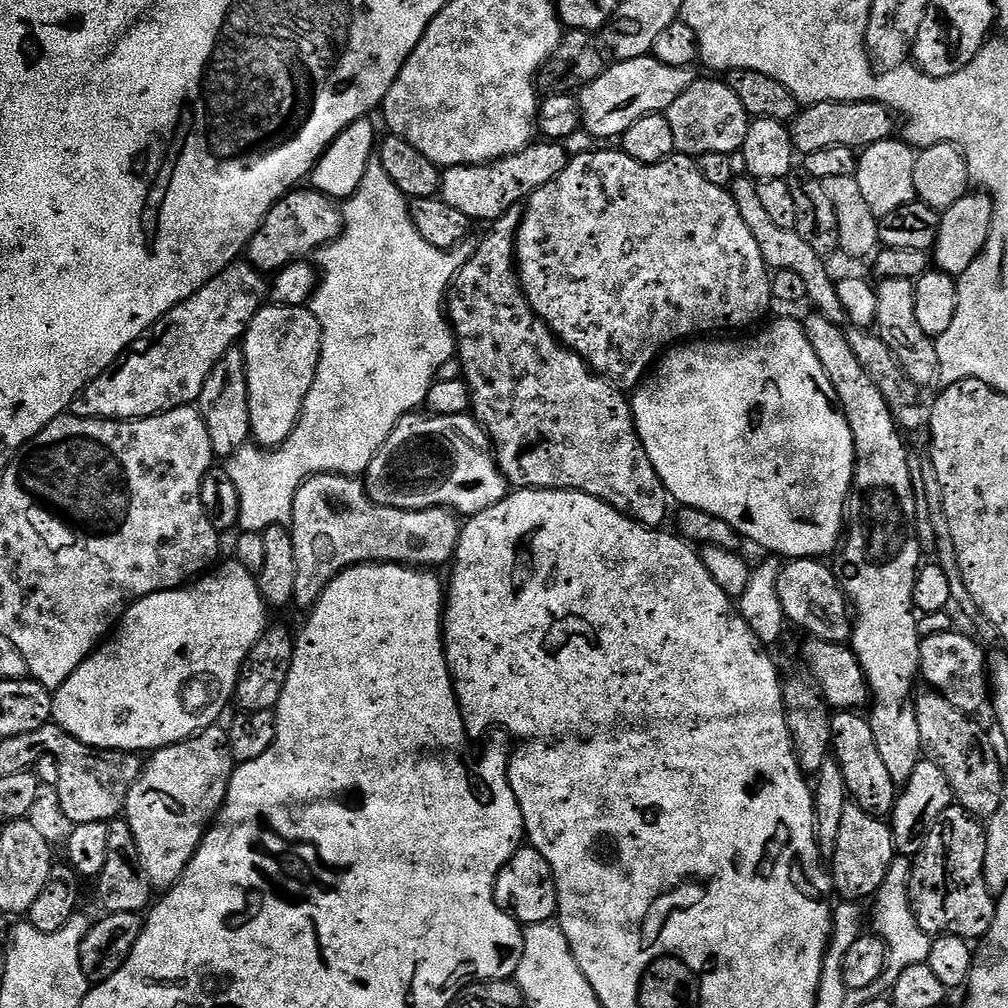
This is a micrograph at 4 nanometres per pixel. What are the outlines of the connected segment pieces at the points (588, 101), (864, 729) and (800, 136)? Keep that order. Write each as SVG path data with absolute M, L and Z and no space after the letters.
M649 54L647 56L639 56L638 58L630 58L629 60L616 60L612 65L605 67L604 73L601 74L597 80L590 82L582 91L579 93L578 99L580 101L580 111L582 115L582 128L586 133L589 132L592 136L616 136L616 138L623 137L626 130L630 130L630 126L634 126L634 122L638 122L638 118L646 118L651 112L663 112L667 113L668 108L672 103L677 100L680 95L692 85L694 76L689 69L686 68L675 68L674 66L666 66L666 62L657 60L655 56Z
M840 710L833 715L834 752L844 771L849 797L871 816L888 818L891 817L892 808L896 805L898 786L894 778L890 778L882 757L878 755L878 745L874 742L874 730L870 730L867 719L860 715L861 713L856 710Z
M873 100L866 102L850 102L839 104L838 102L822 102L805 107L791 121L792 141L797 153L809 156L814 150L826 150L829 146L846 146L863 150L874 146L874 142L893 139L898 128L898 120L892 109Z

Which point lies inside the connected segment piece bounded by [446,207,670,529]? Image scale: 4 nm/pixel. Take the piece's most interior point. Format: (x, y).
(554, 423)

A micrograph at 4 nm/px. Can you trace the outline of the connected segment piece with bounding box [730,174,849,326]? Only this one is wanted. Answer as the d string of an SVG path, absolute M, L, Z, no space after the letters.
M737 175L731 184L730 191L734 202L738 206L738 212L746 221L746 226L750 228L750 232L754 234L754 238L758 239L758 248L762 250L762 258L773 271L794 270L794 274L798 274L802 278L802 282L806 282L806 294L810 304L813 304L815 311L819 315L825 316L830 322L841 326L849 323L848 314L838 296L836 289L836 280L834 276L828 273L825 261L814 250L814 246L810 246L810 242L806 242L806 238L799 236L795 230L784 228L776 225L772 221L765 207L762 206L761 200L758 198L757 181L749 178L747 175Z

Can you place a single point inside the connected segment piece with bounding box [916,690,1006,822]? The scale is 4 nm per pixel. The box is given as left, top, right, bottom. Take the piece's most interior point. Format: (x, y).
(954, 740)

